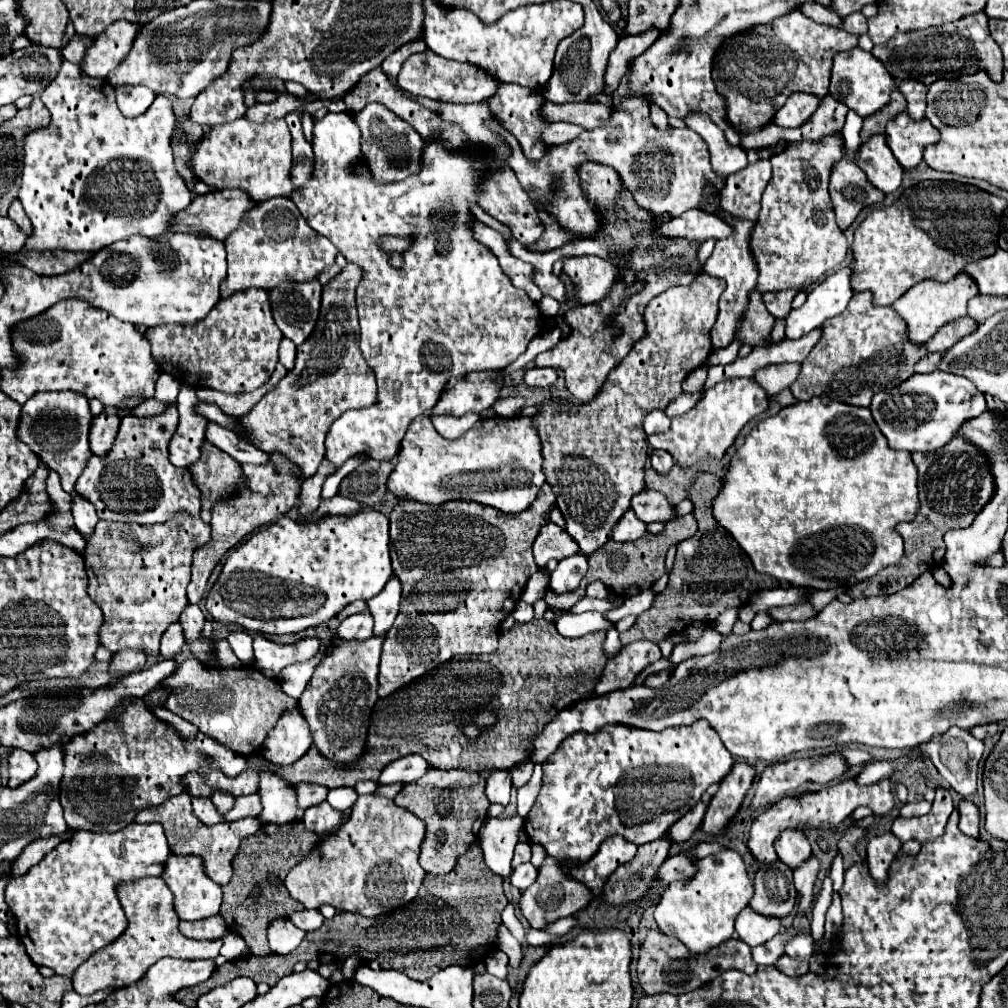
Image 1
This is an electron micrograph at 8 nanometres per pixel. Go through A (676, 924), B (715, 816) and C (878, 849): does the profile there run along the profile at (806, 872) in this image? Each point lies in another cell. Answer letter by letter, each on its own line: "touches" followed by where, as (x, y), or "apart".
A: apart
B: apart
C: apart

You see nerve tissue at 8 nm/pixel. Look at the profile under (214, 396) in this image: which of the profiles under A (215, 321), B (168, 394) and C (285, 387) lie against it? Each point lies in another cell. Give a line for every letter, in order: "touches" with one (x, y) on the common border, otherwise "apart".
A: touches (270, 376)
B: apart
C: touches (257, 403)

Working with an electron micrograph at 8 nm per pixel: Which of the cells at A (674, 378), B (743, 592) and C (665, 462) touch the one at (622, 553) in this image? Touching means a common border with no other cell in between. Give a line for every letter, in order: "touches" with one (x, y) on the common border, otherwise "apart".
A: touches (600, 547)
B: touches (696, 530)
C: apart

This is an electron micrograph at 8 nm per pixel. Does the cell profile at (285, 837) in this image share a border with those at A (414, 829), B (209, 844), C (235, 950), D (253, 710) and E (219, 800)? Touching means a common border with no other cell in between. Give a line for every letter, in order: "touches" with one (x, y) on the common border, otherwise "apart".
A: touches (300, 860)
B: touches (236, 852)
C: touches (238, 935)
D: apart
E: apart

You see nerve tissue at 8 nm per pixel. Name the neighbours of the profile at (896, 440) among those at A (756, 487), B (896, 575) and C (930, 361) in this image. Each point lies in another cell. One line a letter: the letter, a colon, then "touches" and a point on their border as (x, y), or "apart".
A: touches (884, 434)
B: touches (937, 449)
C: touches (926, 372)

